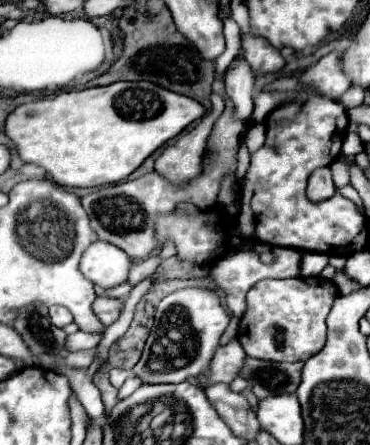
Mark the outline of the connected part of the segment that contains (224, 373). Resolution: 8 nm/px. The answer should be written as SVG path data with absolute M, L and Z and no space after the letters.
M231 339L227 345L219 347L215 357L213 357L213 363L211 363L209 377L199 377L201 387L205 387L209 383L219 383L219 381L231 383L239 375L239 369L243 365L245 357L247 355L237 339Z

